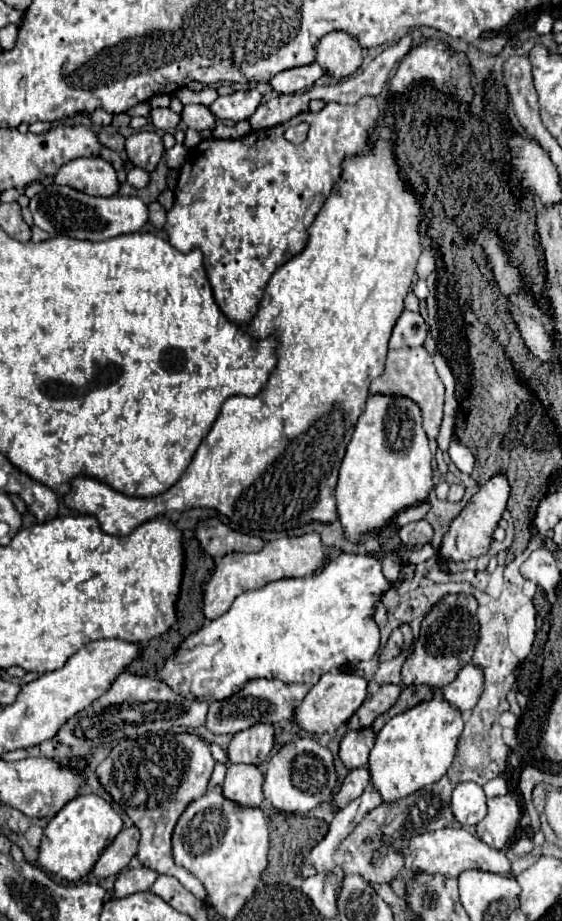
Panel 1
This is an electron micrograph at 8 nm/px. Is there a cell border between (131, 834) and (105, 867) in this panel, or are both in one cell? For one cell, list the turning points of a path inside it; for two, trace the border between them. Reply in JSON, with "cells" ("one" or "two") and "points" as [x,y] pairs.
{"cells":"one","points":[[123,853]]}

